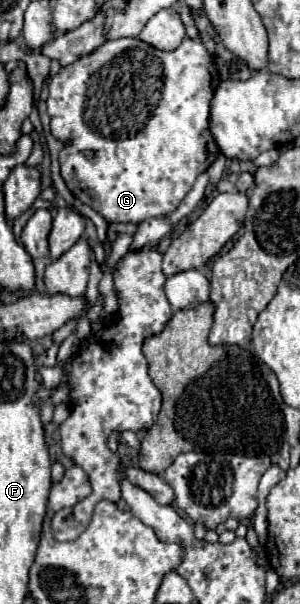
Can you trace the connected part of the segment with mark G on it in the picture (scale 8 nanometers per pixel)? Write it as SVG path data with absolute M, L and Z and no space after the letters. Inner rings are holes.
M118 38L118 40L110 40L104 42L100 48L96 48L92 54L82 56L78 62L60 68L60 72L50 80L50 94L48 94L48 114L50 114L50 132L58 138L58 140L72 140L70 146L60 150L58 162L62 168L62 178L66 182L66 186L70 188L70 192L84 204L90 204L96 212L100 212L106 222L134 222L140 224L146 218L156 218L156 216L166 216L170 212L174 212L178 208L178 204L184 200L184 196L190 192L192 184L196 182L196 178L208 170L208 166L218 158L220 150L212 138L210 132L210 102L212 96L216 92L216 86L220 84L220 76L214 64L214 56L204 48L204 44L200 40L192 40L192 38L184 38L182 44L176 50L170 52L162 52L138 38ZM84 150L94 150L94 160L88 160L84 156Z

